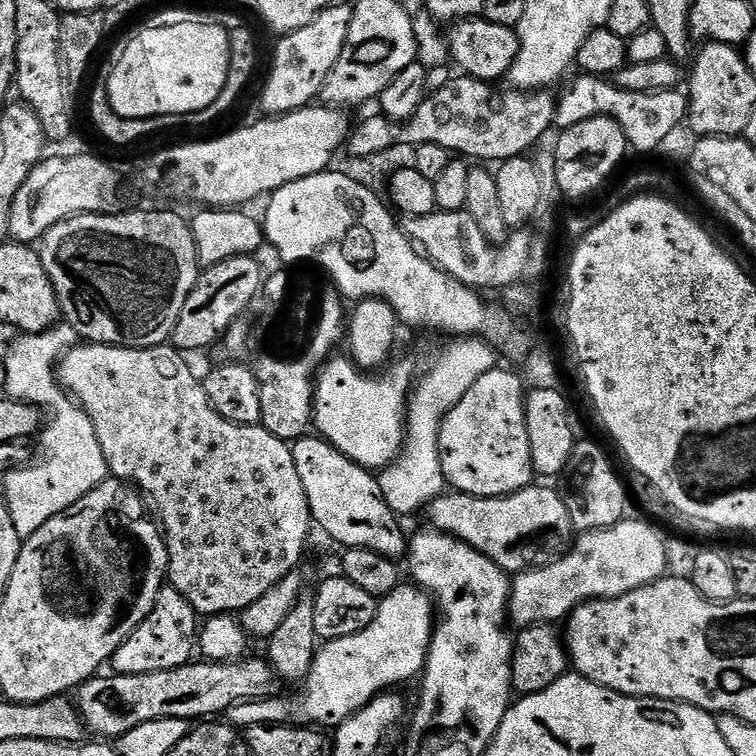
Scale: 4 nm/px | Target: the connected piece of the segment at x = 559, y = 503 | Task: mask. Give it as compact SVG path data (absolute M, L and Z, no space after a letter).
M529 486L512 496L468 496L457 491L437 496L426 509L429 525L486 554L503 572L541 568L569 551L574 529L559 491L536 487Z

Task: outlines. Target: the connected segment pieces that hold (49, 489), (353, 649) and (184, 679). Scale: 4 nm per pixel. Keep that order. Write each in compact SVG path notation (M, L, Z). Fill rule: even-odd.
M67 322L58 323L45 332L17 337L8 348L8 357L2 360L6 366L3 391L8 391L5 393L9 400L37 404L45 413L56 415L45 423L38 436L44 453L27 466L14 468L2 476L14 530L18 530L20 537L27 538L46 526L50 518L62 514L62 510L70 510L78 498L86 498L90 490L109 479L110 473L106 454L102 454L102 446L98 446L98 434L94 434L94 422L90 422L83 407L58 383L58 361L81 343L82 337Z
M401 584L379 599L374 620L365 630L346 638L325 641L317 649L302 686L305 721L324 730L334 730L376 695L419 677L432 641L435 617L434 602L423 589L413 584Z
M267 659L230 660L227 662L189 662L181 668L162 670L150 674L97 675L80 685L74 692L74 703L84 719L89 733L97 732L100 738L115 738L158 718L178 718L200 722L227 713L231 704L241 700L266 700L277 695L276 671ZM109 736L109 737L108 737Z

